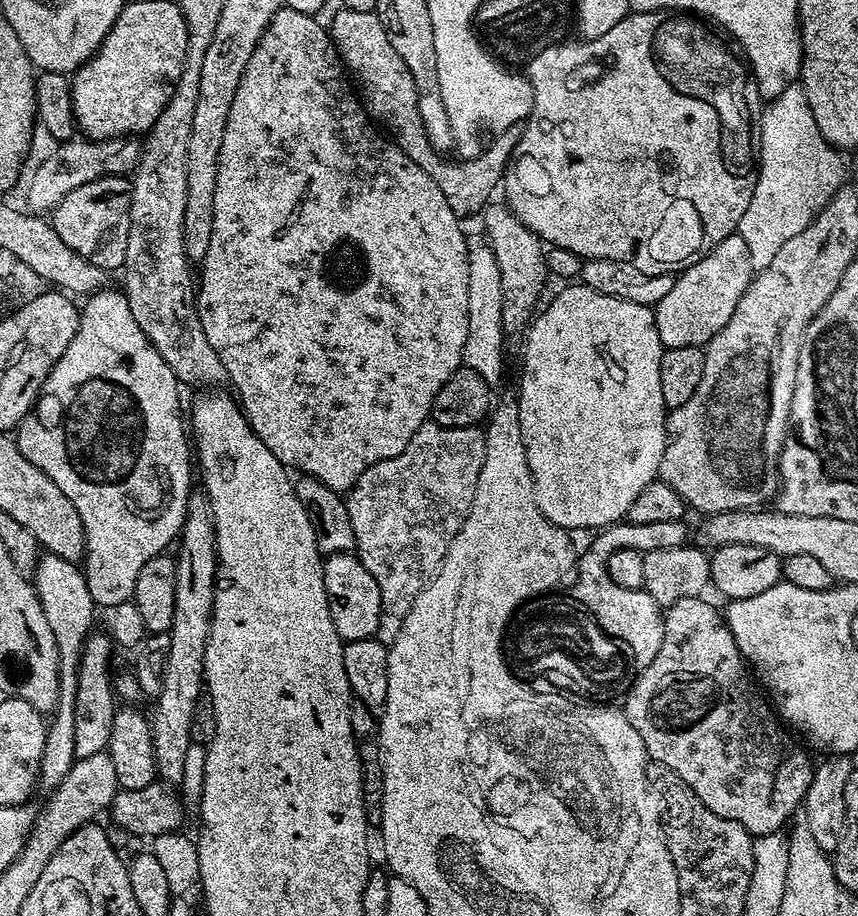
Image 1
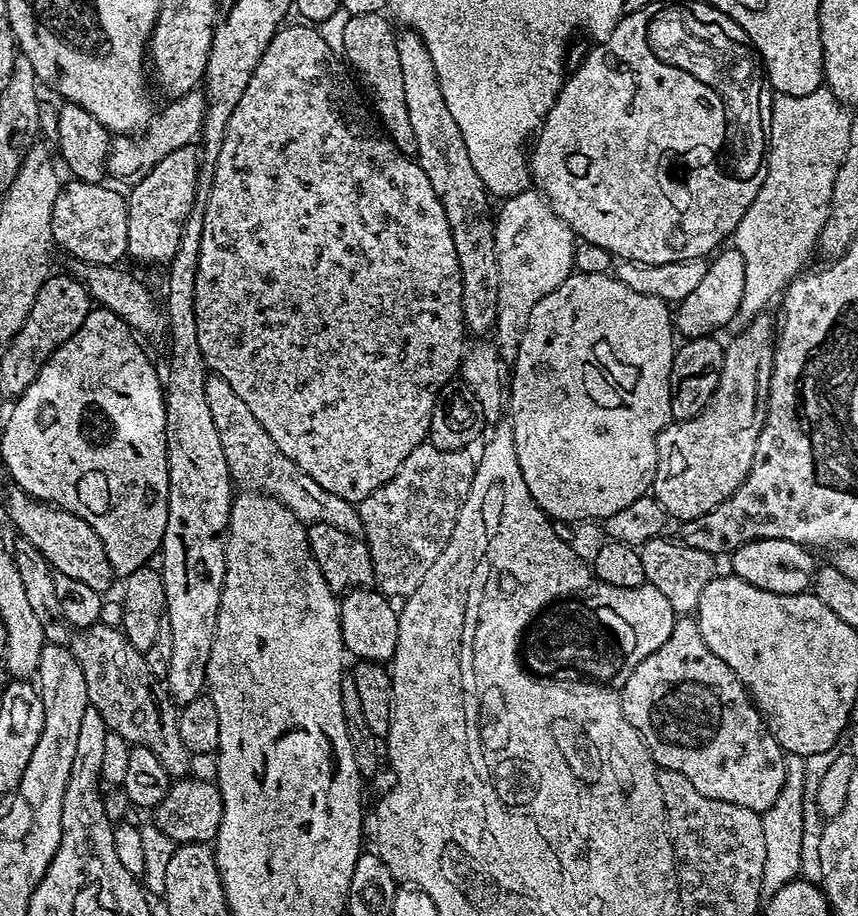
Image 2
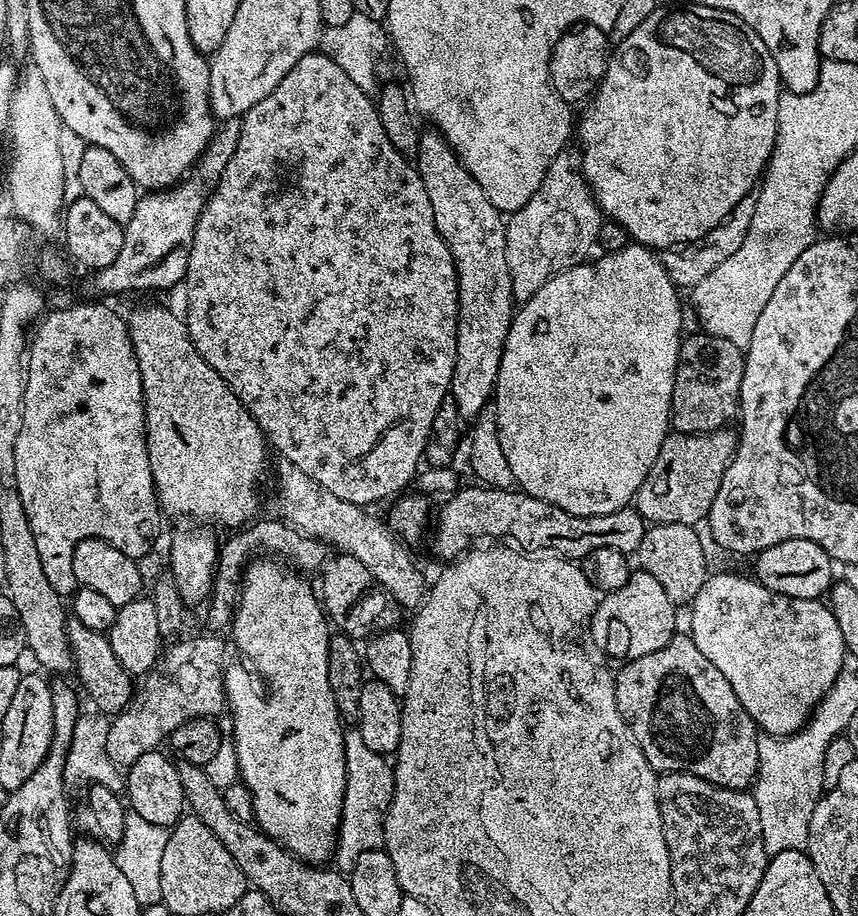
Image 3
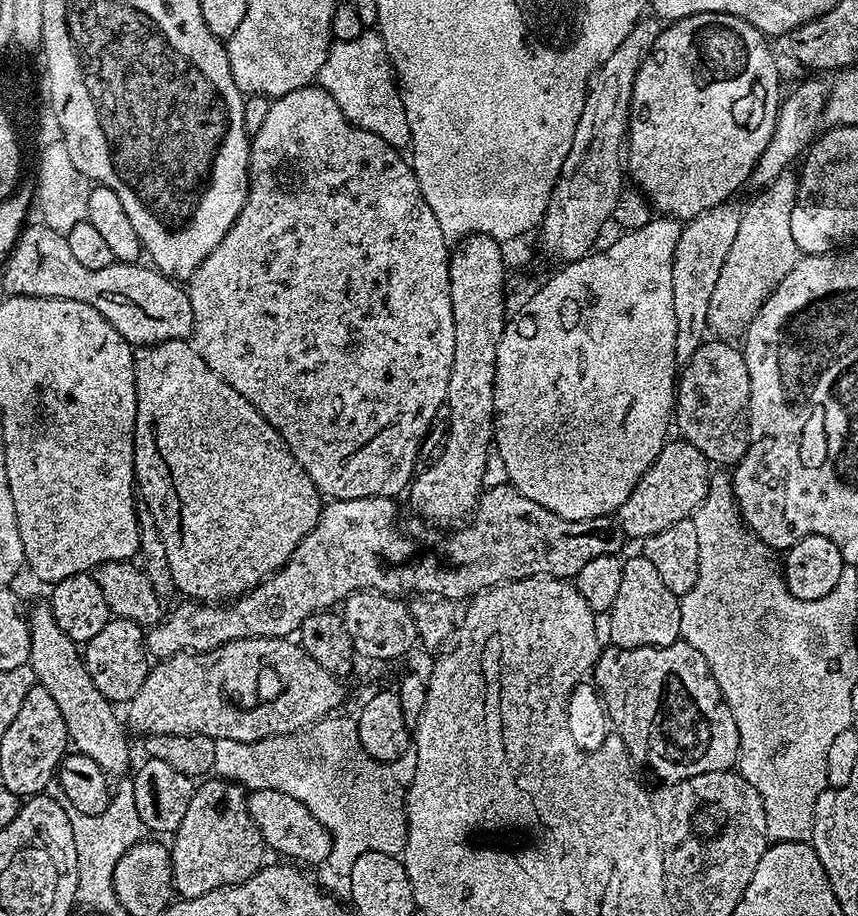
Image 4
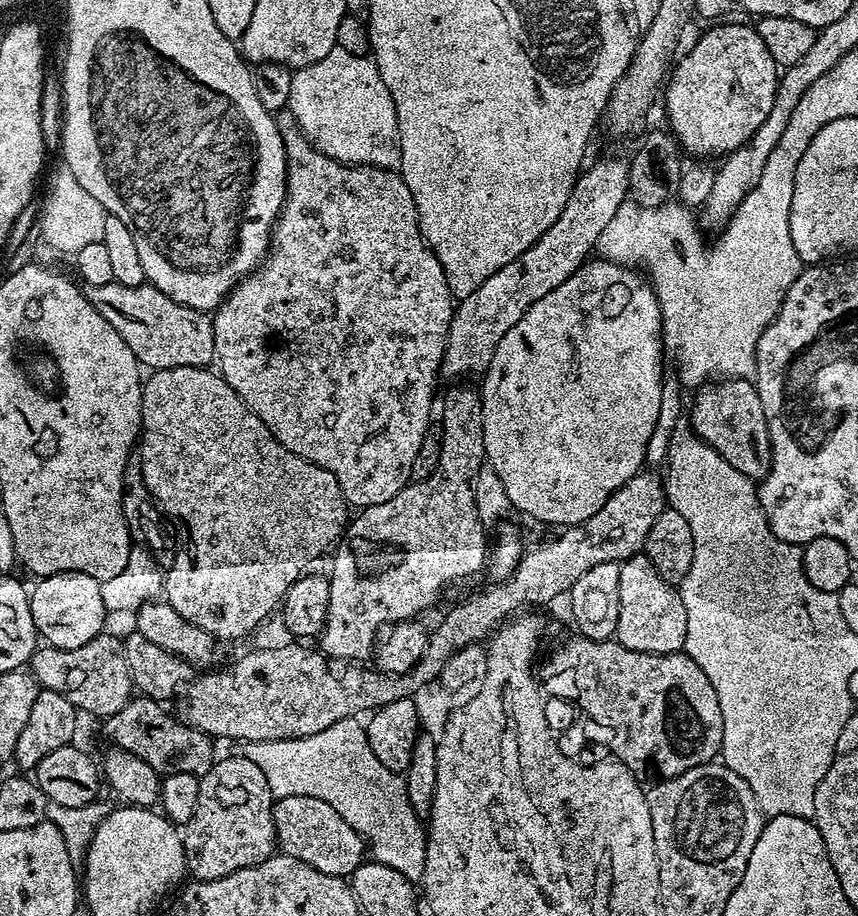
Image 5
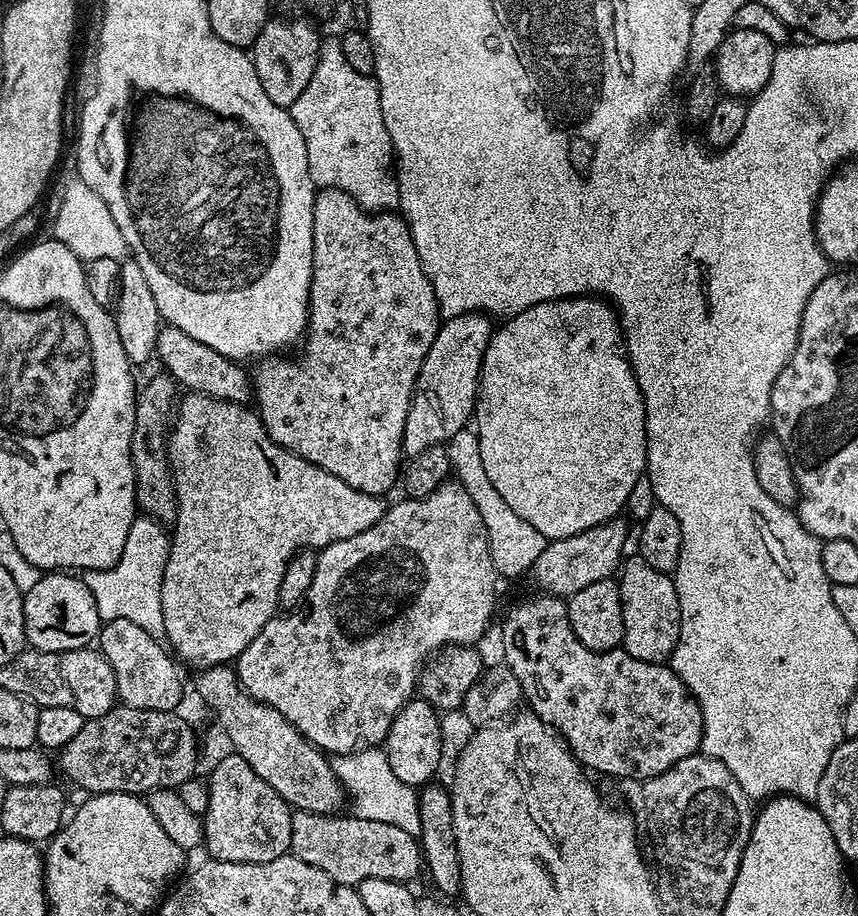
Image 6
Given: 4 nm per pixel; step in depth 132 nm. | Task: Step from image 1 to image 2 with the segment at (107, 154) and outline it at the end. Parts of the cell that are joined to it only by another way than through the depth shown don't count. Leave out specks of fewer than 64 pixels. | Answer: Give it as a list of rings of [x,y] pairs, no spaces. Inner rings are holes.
[[[203,91],[188,92],[176,100],[168,100],[165,108],[153,117],[143,130],[135,134],[120,134],[109,143],[106,172],[116,180],[135,182],[144,177],[162,158],[179,147],[193,143],[199,137],[200,127],[204,124],[204,111],[208,102]]]

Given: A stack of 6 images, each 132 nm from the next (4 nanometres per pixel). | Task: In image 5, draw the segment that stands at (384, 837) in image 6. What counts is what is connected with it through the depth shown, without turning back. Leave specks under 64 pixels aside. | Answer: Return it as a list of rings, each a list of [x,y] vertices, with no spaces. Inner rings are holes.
[[[281,796],[273,803],[272,817],[279,851],[290,858],[298,858],[298,862],[306,862],[306,866],[314,866],[314,870],[322,870],[322,874],[351,877],[359,864],[365,863],[366,845],[362,837],[356,833],[334,810],[334,806],[322,802],[322,798],[309,796]]]

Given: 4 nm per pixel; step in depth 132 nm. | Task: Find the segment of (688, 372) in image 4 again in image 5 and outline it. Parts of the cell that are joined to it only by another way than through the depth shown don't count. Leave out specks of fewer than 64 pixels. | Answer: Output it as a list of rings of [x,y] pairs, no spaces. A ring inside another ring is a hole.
[[[720,378],[715,382],[709,382],[699,389],[696,401],[692,404],[692,421],[690,427],[700,440],[706,441],[710,447],[734,470],[742,470],[742,474],[753,478],[762,478],[768,472],[768,467],[772,465],[772,447],[770,446],[770,436],[766,426],[766,414],[762,410],[762,398],[758,398],[758,390],[755,383],[748,378]]]

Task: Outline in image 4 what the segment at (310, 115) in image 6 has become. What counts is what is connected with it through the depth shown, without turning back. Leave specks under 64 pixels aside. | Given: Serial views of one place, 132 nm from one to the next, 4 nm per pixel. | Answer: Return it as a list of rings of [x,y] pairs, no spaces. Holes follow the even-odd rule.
[[[365,30],[353,40],[335,41],[332,47],[328,49],[328,57],[320,71],[318,84],[319,87],[324,88],[332,95],[334,102],[338,102],[344,117],[352,121],[357,127],[366,128],[374,134],[378,134],[378,138],[382,138],[395,148],[404,150],[409,147],[412,131],[406,122],[406,110],[400,97],[400,89],[396,73],[392,67],[392,59],[388,56],[388,51],[379,31]]]

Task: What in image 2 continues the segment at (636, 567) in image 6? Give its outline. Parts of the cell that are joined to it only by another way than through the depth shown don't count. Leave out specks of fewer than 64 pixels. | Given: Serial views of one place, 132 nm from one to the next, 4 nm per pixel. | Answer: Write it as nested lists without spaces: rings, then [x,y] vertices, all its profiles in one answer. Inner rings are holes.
[[[647,582],[633,588],[603,584],[600,592],[596,592],[594,602],[596,612],[600,612],[600,620],[604,620],[604,624],[608,624],[612,632],[616,632],[616,640],[623,644],[624,652],[637,663],[642,662],[642,658],[654,654],[654,650],[658,650],[658,646],[662,646],[666,638],[670,638],[670,630],[674,630],[678,619],[670,601]]]

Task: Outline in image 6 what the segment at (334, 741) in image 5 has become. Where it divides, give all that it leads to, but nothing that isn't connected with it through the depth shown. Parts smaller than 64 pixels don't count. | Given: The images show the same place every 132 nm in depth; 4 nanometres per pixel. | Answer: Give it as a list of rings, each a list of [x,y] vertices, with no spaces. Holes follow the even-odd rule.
[[[383,747],[359,748],[357,752],[336,756],[331,763],[334,774],[340,780],[340,785],[344,787],[347,799],[350,801],[350,808],[352,804],[351,811],[355,815],[374,822],[390,822],[390,826],[399,826],[401,830],[406,830],[406,834],[419,837],[418,802],[420,797],[417,789],[396,777]]]

